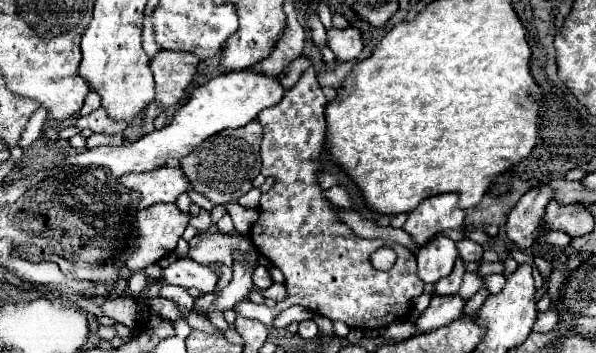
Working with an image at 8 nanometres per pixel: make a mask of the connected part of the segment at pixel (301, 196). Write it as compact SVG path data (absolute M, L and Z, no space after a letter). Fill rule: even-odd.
M310 66L310 68L304 70L304 74L302 74L302 78L298 80L298 84L296 84L294 88L290 88L288 92L284 92L284 98L282 98L276 106L270 106L268 110L262 110L262 112L260 112L258 122L264 126L264 138L262 138L262 144L260 144L262 174L264 174L264 176L274 176L274 178L276 178L276 184L274 184L268 192L264 192L262 198L260 198L260 218L258 218L258 220L252 224L252 228L250 228L250 240L252 240L252 244L256 246L256 250L258 250L260 254L264 254L264 258L268 258L268 260L284 274L284 278L286 278L284 286L286 286L286 290L288 290L288 298L282 300L282 302L278 302L277 306L273 308L269 308L265 304L255 304L251 301L242 300L242 302L238 302L238 304L234 306L234 311L246 318L257 319L267 326L272 326L274 319L282 311L290 308L290 306L300 304L300 306L304 306L306 310L318 312L318 314L322 314L322 316L328 316L330 320L342 320L342 322L346 322L350 328L382 328L382 326L388 326L390 322L394 322L394 320L398 320L398 318L402 318L402 316L406 314L406 306L410 306L412 300L422 294L424 282L420 282L420 278L416 276L416 258L414 258L414 254L412 254L410 250L406 250L404 246L400 246L400 244L396 244L396 242L388 242L388 240L382 240L382 238L378 238L378 240L364 240L364 238L358 238L354 232L350 232L350 228L348 228L346 224L342 224L342 221L338 219L337 214L333 211L332 202L324 196L326 190L318 184L318 174L320 174L320 168L322 168L322 158L324 158L324 154L326 154L326 116L324 116L324 108L326 108L326 98L324 98L322 88L320 88L320 84L318 84L318 80L316 80L316 72L314 72L314 68ZM382 242L384 242L384 246L392 248L392 250L398 254L396 264L394 264L388 272L376 270L376 268L372 266L372 262L370 262L370 256L372 256L378 248L382 248Z

